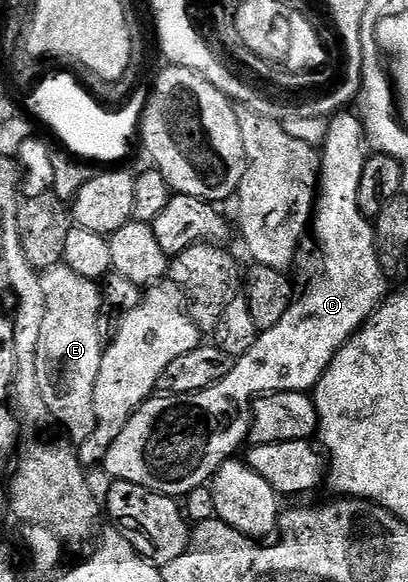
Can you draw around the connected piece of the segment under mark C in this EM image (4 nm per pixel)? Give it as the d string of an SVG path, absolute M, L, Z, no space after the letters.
M340 111L327 121L327 136L324 137L321 146L321 160L319 163L319 188L317 190L317 200L315 202L315 211L313 214L313 237L315 233L315 241L319 244L319 249L323 252L323 270L315 277L315 282L308 287L307 293L300 292L295 300L291 302L289 311L285 311L284 317L277 322L277 327L269 327L260 332L257 343L253 343L253 347L249 347L249 351L245 351L245 355L234 358L229 375L225 375L225 379L221 379L221 383L213 383L213 387L205 387L205 391L200 393L184 393L182 395L160 395L152 396L143 402L134 413L131 414L129 423L121 431L121 435L117 435L117 439L113 439L113 443L109 447L109 451L105 455L105 459L101 462L101 469L108 473L108 478L117 481L128 481L129 483L137 483L141 487L151 489L154 493L164 493L166 497L176 499L186 498L188 493L192 493L194 489L202 489L214 477L216 471L221 467L223 461L230 461L236 456L235 453L239 449L242 441L248 440L251 432L251 422L253 420L253 402L269 393L307 393L314 390L316 386L322 382L323 373L329 367L331 360L337 355L340 347L352 337L353 334L366 322L379 308L381 302L388 296L387 289L388 274L385 272L381 259L379 258L379 248L375 242L375 226L361 211L361 207L357 203L357 183L361 183L361 171L365 167L369 156L369 142L367 133L363 129L362 117L351 111Z

